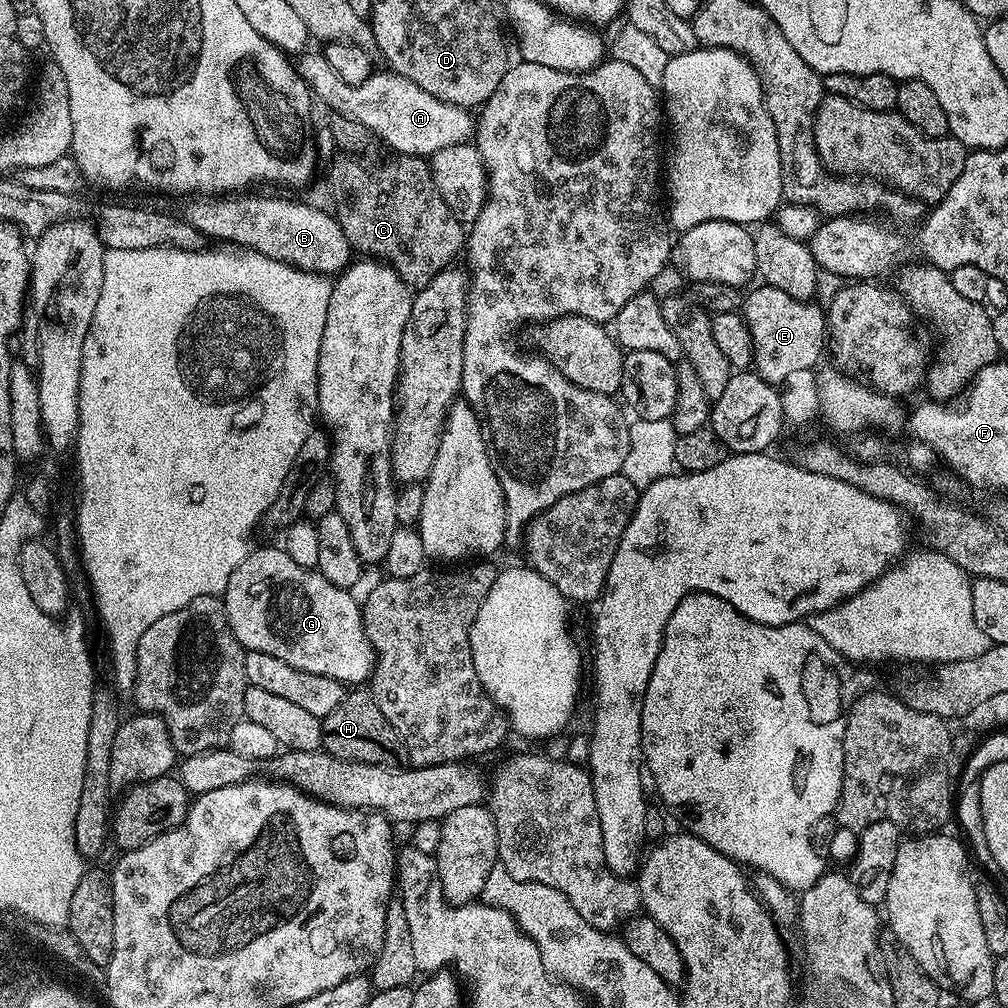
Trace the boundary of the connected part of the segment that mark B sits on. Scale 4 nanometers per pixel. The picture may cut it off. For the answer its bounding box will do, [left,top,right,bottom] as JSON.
[178,194,354,274]

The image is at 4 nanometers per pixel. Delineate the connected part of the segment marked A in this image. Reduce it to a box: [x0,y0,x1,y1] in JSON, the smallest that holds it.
[298,51,474,158]

